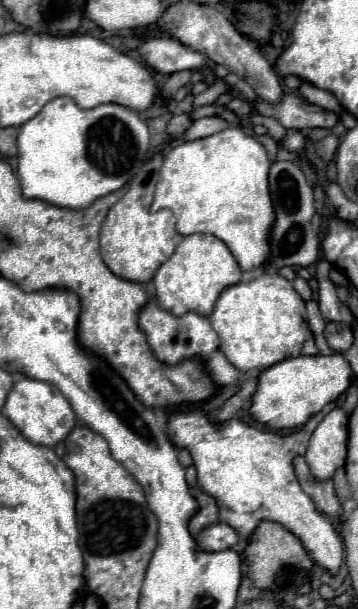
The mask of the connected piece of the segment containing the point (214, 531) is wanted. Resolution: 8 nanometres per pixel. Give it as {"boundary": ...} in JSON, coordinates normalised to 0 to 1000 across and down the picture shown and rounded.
{"boundary":[[[606,859],[595,865],[578,865],[550,882],[550,895],[567,905],[628,905],[645,901],[662,892],[662,875],[634,859]]]}

